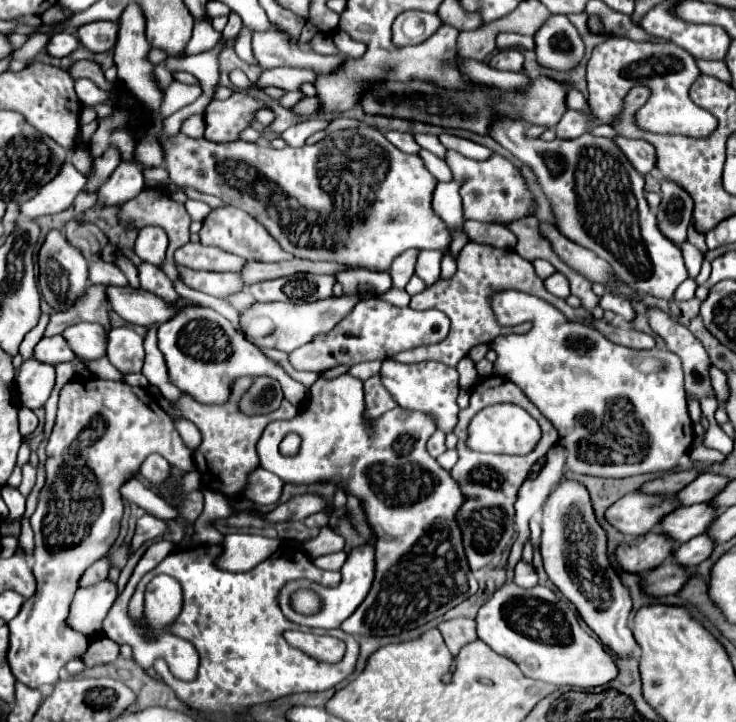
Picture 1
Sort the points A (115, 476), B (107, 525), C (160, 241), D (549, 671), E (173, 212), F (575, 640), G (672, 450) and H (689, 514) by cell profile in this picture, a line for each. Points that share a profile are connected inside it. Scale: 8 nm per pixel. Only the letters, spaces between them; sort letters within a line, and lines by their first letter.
A B
C
D F
E
G
H

